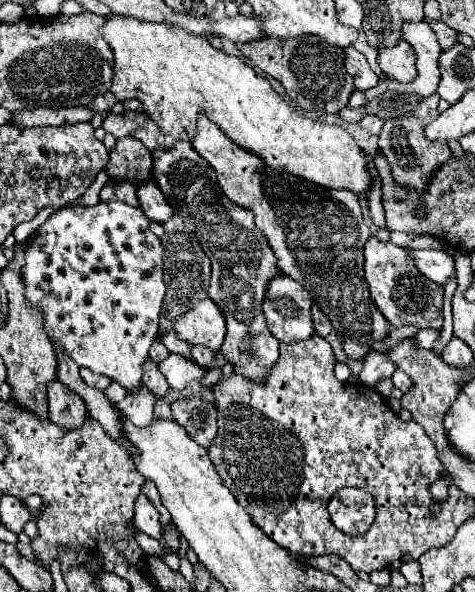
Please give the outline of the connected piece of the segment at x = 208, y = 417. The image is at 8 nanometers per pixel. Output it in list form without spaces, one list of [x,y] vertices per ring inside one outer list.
[[[201,396],[179,398],[171,402],[171,412],[173,420],[185,428],[191,440],[201,444],[203,448],[213,442],[217,434],[217,408],[213,402]]]

